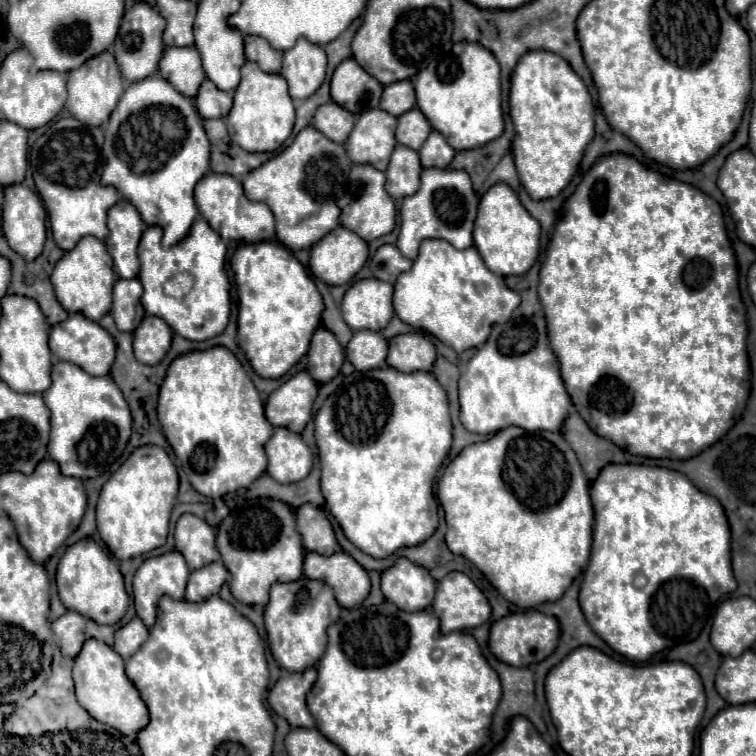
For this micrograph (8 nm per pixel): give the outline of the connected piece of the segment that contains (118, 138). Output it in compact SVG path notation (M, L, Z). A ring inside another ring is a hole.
M158 75L142 79L140 83L132 83L126 89L106 123L104 135L106 165L102 173L102 183L116 187L118 193L122 193L122 197L128 199L140 211L146 225L160 225L164 229L164 247L176 245L180 239L184 239L184 235L188 235L198 215L194 187L210 167L210 143L192 101L180 95L166 79Z

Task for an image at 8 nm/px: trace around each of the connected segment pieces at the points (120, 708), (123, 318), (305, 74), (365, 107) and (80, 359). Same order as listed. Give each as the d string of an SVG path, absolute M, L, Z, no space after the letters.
M88 639L74 663L74 685L76 685L78 703L96 721L108 727L116 727L122 735L136 737L136 733L150 723L150 717L148 717L148 707L140 697L136 685L128 679L124 665L126 665L124 659L116 655L112 647L108 647L98 639Z
M118 279L114 285L114 301L112 301L112 317L120 331L134 331L142 319L144 309L140 303L142 287L138 279Z
M298 39L296 45L284 53L280 75L288 81L292 99L308 99L324 83L326 53L320 45Z
M352 57L344 59L330 81L330 95L334 103L360 115L380 105L380 95L384 85L378 83L372 75L368 75Z
M74 313L64 323L58 323L56 327L52 327L50 349L58 359L76 363L90 375L108 375L116 357L116 343L112 335L104 327L100 327L96 321L90 321L80 313Z

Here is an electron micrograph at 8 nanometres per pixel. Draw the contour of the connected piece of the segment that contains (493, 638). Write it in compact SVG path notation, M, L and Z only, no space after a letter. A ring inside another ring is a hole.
M528 609L528 611L520 611L520 613L510 613L506 617L502 617L500 621L496 621L490 629L490 651L504 663L512 665L512 667L528 667L528 665L536 665L540 661L544 661L548 655L552 655L552 651L556 649L560 637L560 625L558 619L554 615L544 615L536 609Z

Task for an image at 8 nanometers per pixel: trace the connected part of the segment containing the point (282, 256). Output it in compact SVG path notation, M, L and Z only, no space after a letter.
M274 241L248 243L236 249L230 259L236 285L238 285L238 345L246 353L252 369L266 379L280 379L286 375L306 353L312 339L312 331L320 327L320 315L324 311L322 295L316 291L316 285L304 265L288 251L284 245Z

